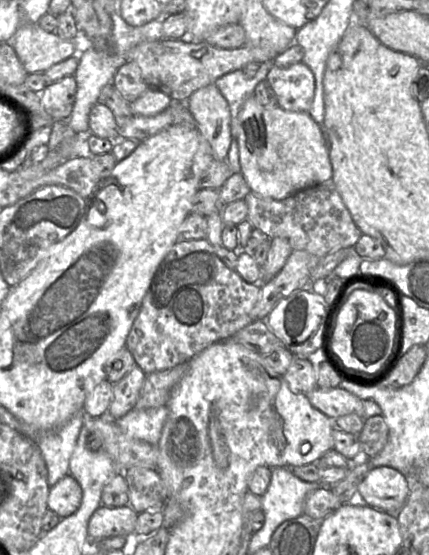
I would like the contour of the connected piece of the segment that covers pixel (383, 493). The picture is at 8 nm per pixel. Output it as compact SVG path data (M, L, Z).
M389 466L371 468L358 486L357 498L364 504L396 514L407 502L411 482Z

